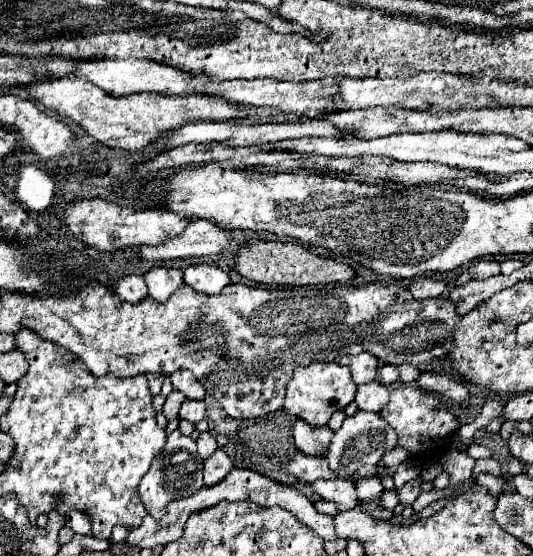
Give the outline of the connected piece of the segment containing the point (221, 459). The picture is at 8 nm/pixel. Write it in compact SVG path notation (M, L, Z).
M216 449L216 451L204 461L204 485L206 485L206 487L212 487L212 485L220 483L232 469L234 469L232 459L230 459L222 449Z

